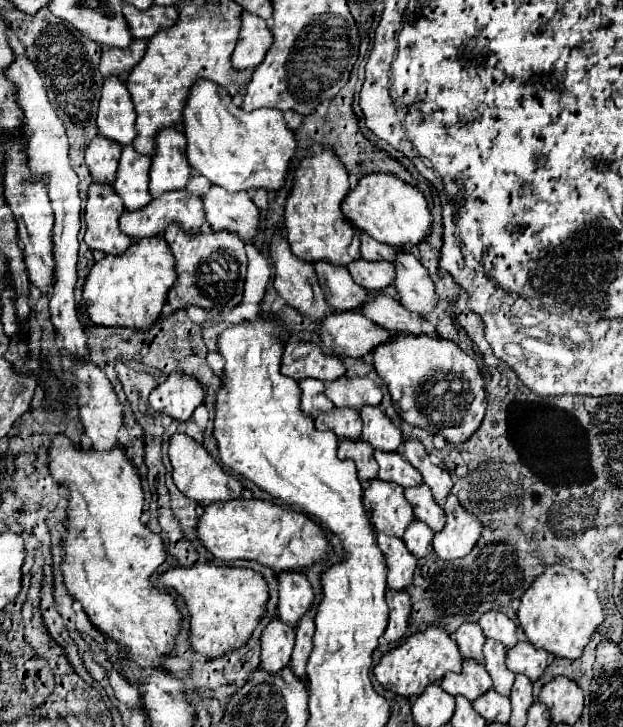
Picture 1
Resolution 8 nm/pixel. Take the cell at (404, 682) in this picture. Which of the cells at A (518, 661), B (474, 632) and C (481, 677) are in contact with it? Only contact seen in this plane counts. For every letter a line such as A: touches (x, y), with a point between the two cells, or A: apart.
A: apart
B: touches (457, 646)
C: touches (453, 671)

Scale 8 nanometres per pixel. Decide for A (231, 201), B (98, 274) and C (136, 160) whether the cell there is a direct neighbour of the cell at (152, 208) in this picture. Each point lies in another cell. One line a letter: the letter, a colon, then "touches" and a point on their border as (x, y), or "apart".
A: touches (203, 210)
B: touches (147, 236)
C: touches (140, 207)

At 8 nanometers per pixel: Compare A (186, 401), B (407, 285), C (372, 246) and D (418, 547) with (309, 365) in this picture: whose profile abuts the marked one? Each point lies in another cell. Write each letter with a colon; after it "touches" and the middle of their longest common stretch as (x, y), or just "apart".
A: apart
B: apart
C: apart
D: apart

